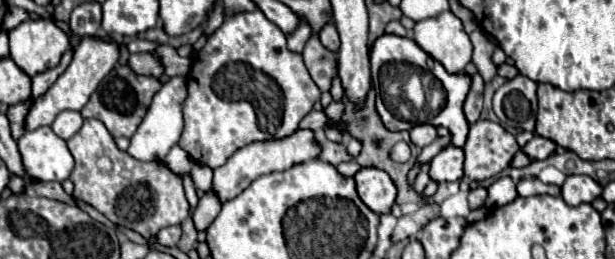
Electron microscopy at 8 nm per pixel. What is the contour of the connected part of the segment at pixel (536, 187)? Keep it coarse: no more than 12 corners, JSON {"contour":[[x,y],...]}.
{"contour":[[527,177],[517,183],[521,197],[559,195],[557,185],[541,183],[537,177]]}

